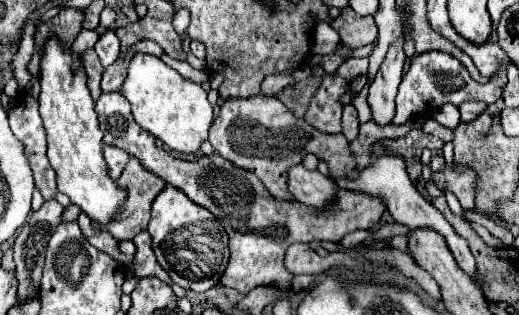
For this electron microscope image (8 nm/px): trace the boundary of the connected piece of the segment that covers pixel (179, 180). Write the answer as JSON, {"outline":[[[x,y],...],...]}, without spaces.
{"outline":[[[120,92],[102,94],[96,102],[96,114],[100,120],[100,128],[104,130],[104,144],[122,148],[124,152],[140,160],[146,170],[156,172],[158,178],[182,190],[190,200],[208,208],[222,222],[230,238],[232,254],[220,282],[226,288],[238,290],[240,294],[248,294],[252,288],[264,284],[276,284],[282,290],[288,290],[292,284],[292,274],[288,274],[284,268],[284,254],[288,246],[312,240],[340,242],[348,232],[374,228],[386,212],[386,204],[382,204],[382,200],[340,186],[334,200],[324,210],[300,204],[296,200],[280,202],[270,196],[270,192],[252,172],[246,172],[244,168],[234,168],[234,164],[230,164],[216,152],[210,156],[202,156],[194,162],[172,158],[164,150],[156,148],[156,138],[150,132],[134,124],[134,118],[130,114],[130,102],[126,102]]]}

